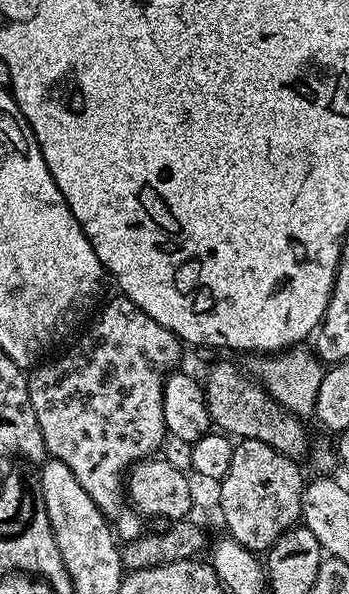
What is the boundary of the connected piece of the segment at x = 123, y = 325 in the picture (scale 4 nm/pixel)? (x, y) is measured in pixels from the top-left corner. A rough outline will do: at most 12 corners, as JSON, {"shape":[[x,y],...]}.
{"shape":[[128,298],[26,375],[47,454],[116,539],[181,343]]}

